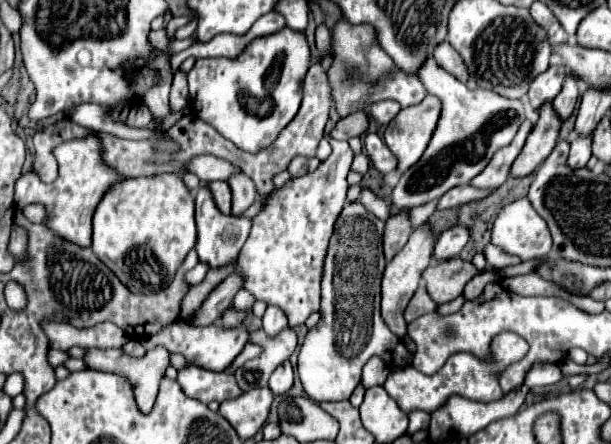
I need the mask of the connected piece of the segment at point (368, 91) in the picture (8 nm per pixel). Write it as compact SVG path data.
M342 16L330 32L332 54L322 56L320 62L324 64L330 82L330 96L340 118L356 110L370 108L378 100L390 98L400 102L402 108L406 108L426 96L426 90L416 76L398 70L398 66L394 66L394 60L384 50L378 50L378 46L374 46L374 30L370 30L370 26L350 26L350 22L346 22L346 18Z

